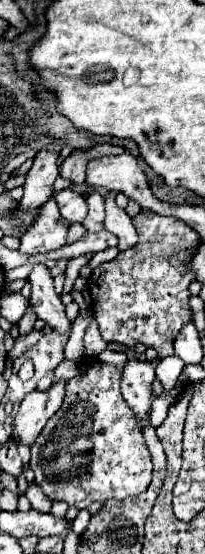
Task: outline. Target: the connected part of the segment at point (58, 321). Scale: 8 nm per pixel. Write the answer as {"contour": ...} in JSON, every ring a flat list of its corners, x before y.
{"contour":[[45,264,33,266,31,274,27,276,31,284,31,298,29,304,35,310,37,318,47,322,57,332,69,332,71,322,65,316,65,306,59,300,59,294,53,288,53,278]]}

